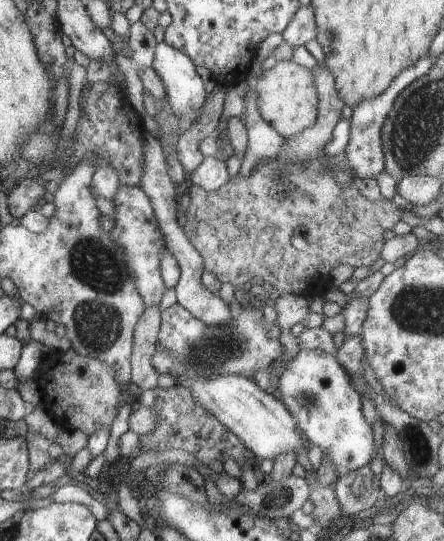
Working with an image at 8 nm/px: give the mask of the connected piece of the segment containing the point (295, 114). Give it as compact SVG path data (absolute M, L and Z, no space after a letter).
M252 58L251 62L249 77L254 75L261 78L253 86L257 90L257 110L267 124L284 139L298 137L301 132L315 124L319 98L313 70L292 61L278 61L271 70L263 70L259 60Z

